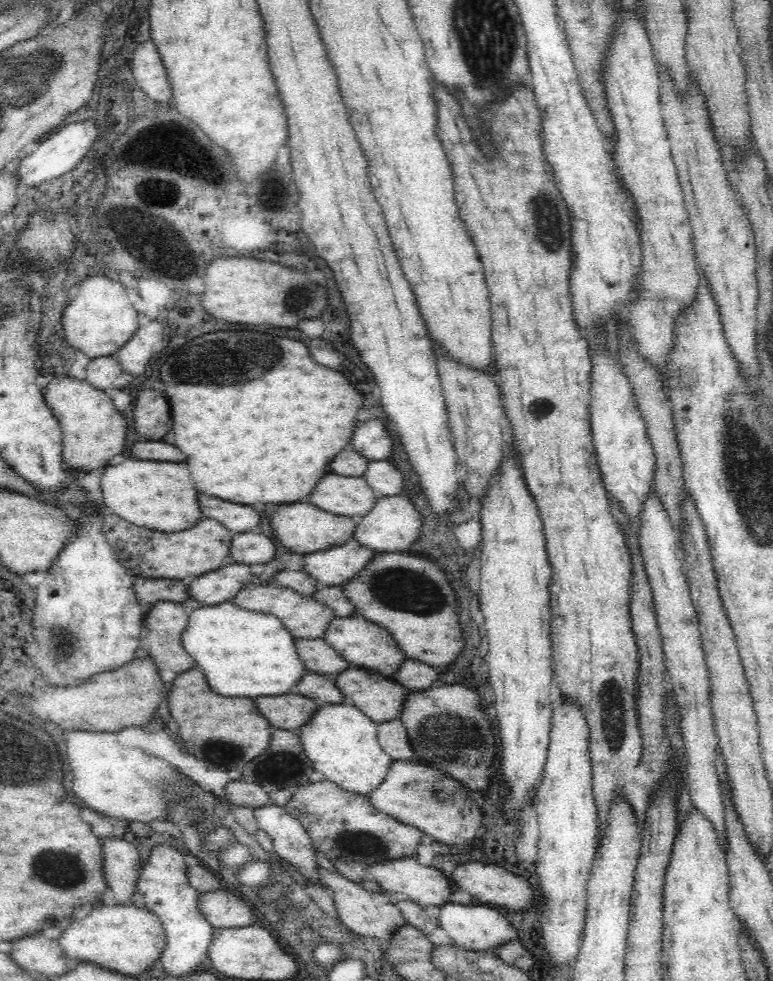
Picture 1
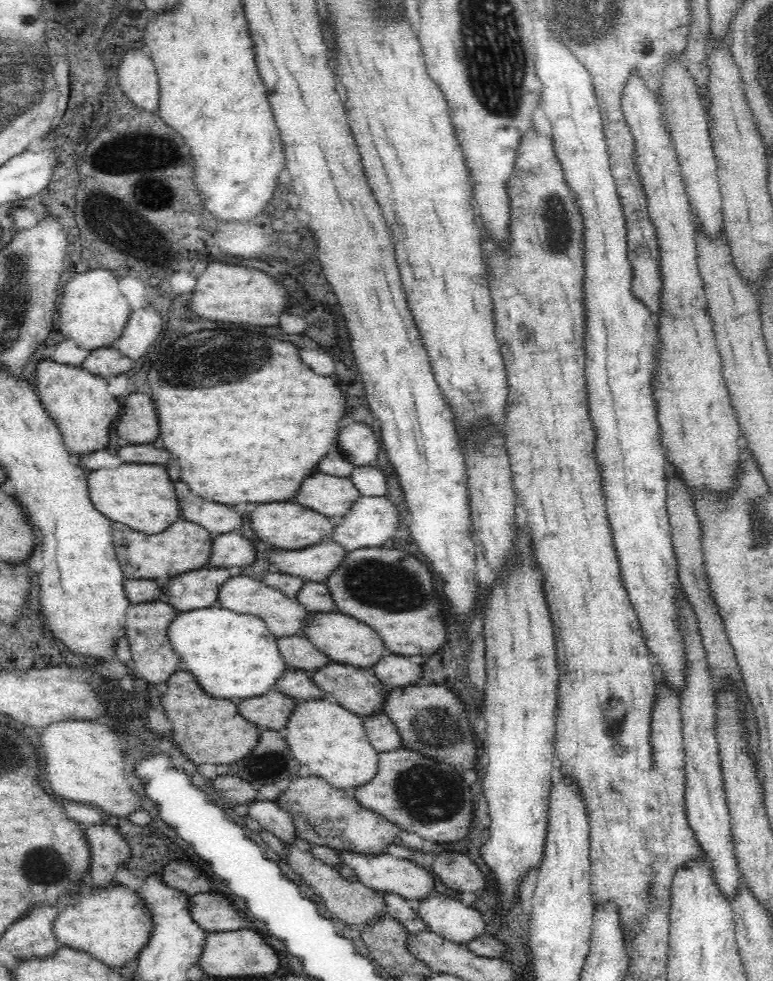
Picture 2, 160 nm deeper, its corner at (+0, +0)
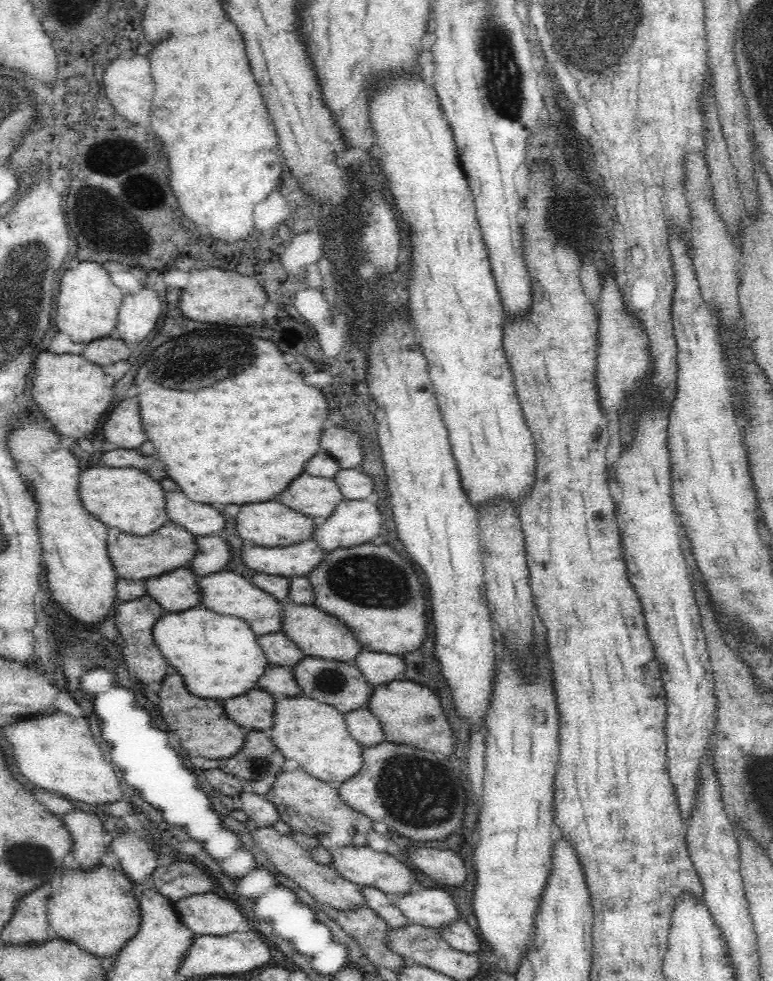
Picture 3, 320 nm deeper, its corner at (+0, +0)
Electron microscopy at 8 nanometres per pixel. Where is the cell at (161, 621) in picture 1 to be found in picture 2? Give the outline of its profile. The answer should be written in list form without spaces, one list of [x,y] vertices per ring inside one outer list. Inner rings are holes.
[[[156,599],[144,603],[130,603],[126,606],[125,636],[131,650],[131,660],[129,663],[139,680],[153,685],[159,682],[166,683],[173,672],[183,667],[178,655],[176,655],[174,649],[170,646],[166,633],[170,620],[178,612],[179,610],[172,607],[172,605]]]

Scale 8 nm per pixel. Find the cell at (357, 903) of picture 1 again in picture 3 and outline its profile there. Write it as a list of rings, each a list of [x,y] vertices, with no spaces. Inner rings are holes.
[[[256,826],[256,829],[250,830],[249,833],[258,849],[270,860],[274,870],[294,881],[294,886],[306,890],[311,897],[315,898],[318,905],[335,910],[352,910],[356,906],[364,906],[366,904],[366,899],[364,899],[364,895],[360,891],[360,886],[342,878],[332,867],[314,861],[310,857],[310,853],[302,849],[290,835],[282,835],[276,832],[273,826]]]

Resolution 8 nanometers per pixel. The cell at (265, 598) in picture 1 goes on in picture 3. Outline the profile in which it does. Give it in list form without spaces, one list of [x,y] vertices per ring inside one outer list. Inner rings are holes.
[[[218,571],[197,578],[200,589],[200,606],[221,615],[235,616],[248,623],[248,627],[258,637],[262,634],[280,632],[282,602],[268,592],[254,586],[247,577],[234,571]]]

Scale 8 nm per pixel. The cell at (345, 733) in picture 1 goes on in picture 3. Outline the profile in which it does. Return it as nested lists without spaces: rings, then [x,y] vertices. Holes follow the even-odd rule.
[[[281,696],[276,697],[273,713],[272,726],[267,730],[268,737],[284,758],[296,760],[298,768],[310,776],[335,785],[348,780],[360,770],[363,745],[350,737],[344,723],[344,713],[338,712],[338,709],[304,696]]]

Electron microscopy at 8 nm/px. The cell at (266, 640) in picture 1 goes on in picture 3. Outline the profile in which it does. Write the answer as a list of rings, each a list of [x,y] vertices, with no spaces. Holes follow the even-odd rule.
[[[204,606],[167,612],[152,624],[151,632],[170,670],[178,670],[184,676],[188,692],[202,698],[234,698],[256,688],[256,680],[268,663],[248,623]]]

